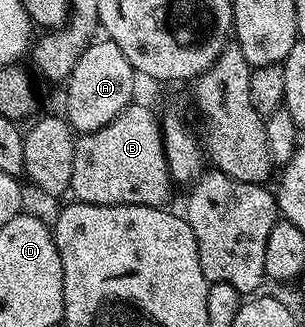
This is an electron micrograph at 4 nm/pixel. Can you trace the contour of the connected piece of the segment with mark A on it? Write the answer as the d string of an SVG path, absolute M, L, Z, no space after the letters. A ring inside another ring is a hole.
M107 37L97 38L89 43L88 48L78 57L64 91L63 118L68 120L73 132L89 135L114 121L122 109L126 109L137 98L136 70L126 61L126 56L114 41Z

